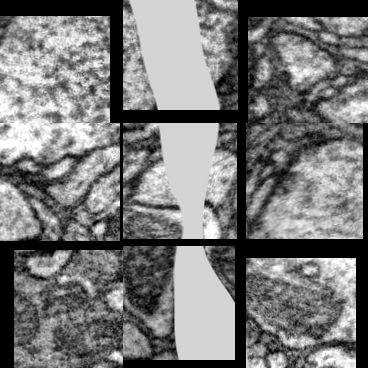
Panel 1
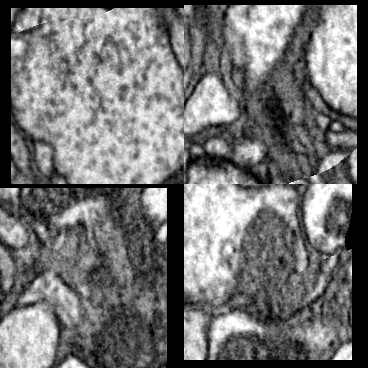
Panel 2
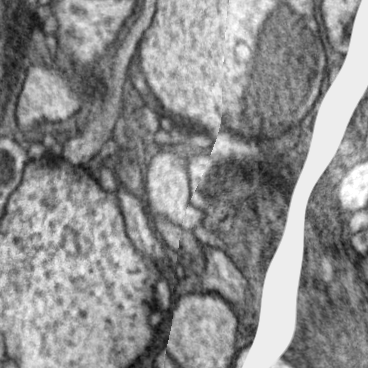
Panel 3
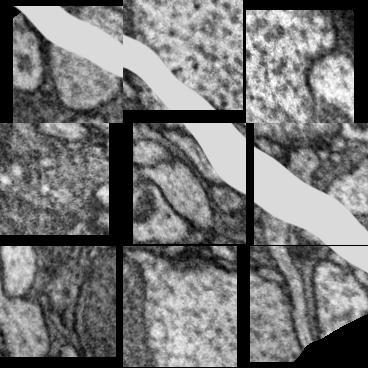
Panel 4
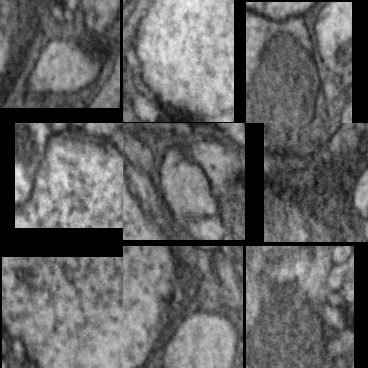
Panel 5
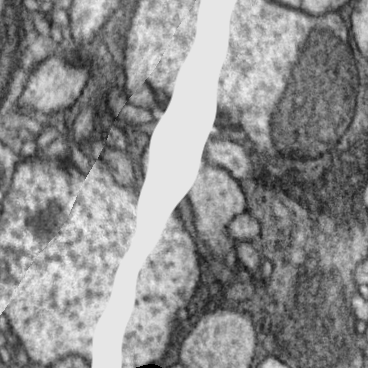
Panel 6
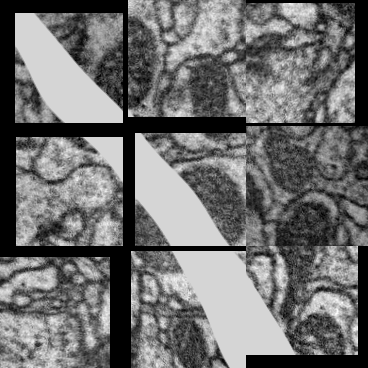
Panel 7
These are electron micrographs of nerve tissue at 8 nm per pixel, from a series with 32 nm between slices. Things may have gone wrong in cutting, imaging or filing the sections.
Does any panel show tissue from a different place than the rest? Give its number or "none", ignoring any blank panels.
7

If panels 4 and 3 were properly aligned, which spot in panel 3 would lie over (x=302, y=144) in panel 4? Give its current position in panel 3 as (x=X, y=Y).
(x=70, y=166)

